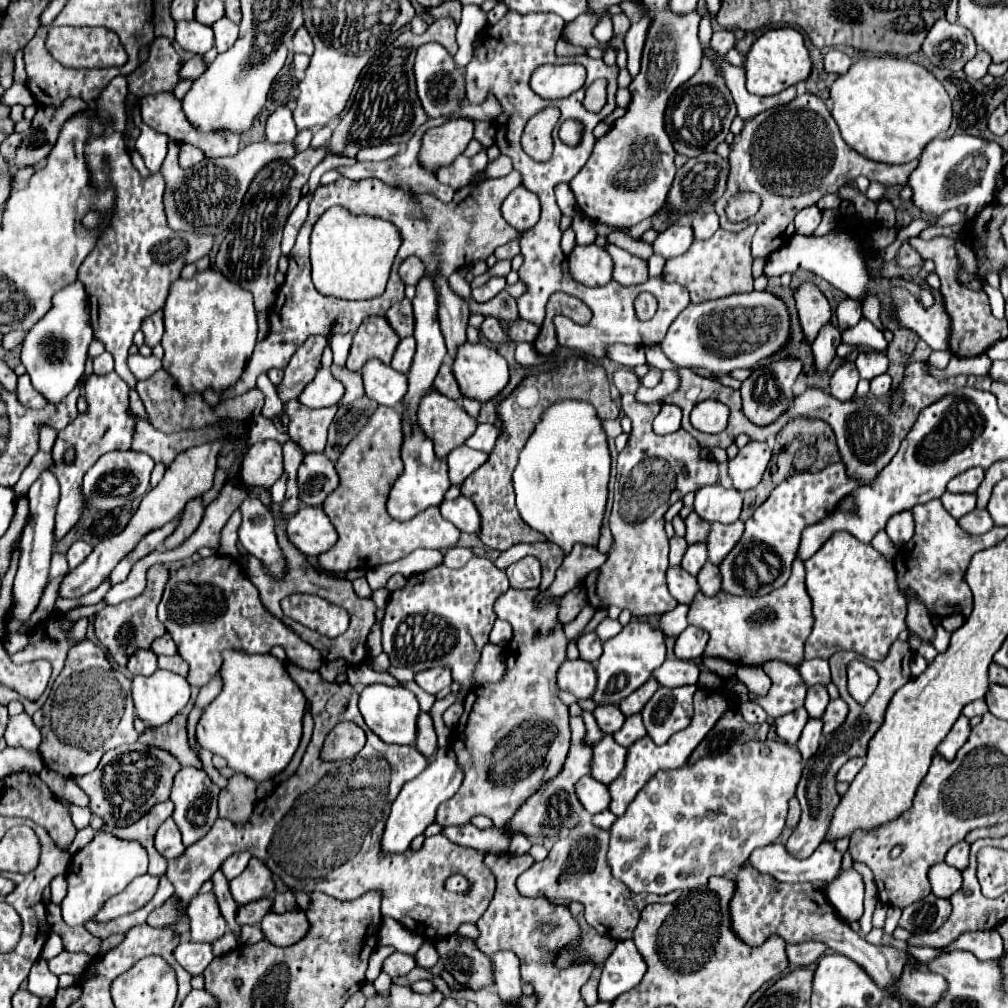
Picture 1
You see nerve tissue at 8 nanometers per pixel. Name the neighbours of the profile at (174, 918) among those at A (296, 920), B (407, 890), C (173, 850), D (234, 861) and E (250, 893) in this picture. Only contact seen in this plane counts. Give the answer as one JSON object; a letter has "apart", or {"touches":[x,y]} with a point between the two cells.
{"A":"apart","B":{"touches":[178,907]},"C":"apart","D":"apart","E":"apart"}

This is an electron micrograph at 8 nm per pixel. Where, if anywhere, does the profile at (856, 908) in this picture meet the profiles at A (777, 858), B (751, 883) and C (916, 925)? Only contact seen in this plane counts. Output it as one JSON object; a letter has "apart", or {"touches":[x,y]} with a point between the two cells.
{"A":{"touches":[835,878]},"B":{"touches":[834,909]},"C":"apart"}

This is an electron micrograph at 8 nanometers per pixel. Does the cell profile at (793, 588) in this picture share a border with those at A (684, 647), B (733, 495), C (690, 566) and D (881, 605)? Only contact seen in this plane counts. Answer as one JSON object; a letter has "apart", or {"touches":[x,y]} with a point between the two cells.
{"A":{"touches":[706,632]},"B":"apart","C":"apart","D":{"touches":[811,610]}}

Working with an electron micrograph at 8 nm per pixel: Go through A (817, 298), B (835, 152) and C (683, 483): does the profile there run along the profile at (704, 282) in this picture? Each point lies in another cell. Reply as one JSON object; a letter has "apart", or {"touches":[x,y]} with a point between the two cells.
{"A":"apart","B":{"touches":[735,232]},"C":"apart"}

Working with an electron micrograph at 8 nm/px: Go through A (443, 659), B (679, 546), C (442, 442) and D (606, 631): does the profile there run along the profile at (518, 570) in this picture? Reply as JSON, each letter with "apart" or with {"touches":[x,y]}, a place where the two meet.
{"A":{"touches":[507,578]},"B":"apart","C":"apart","D":"apart"}

